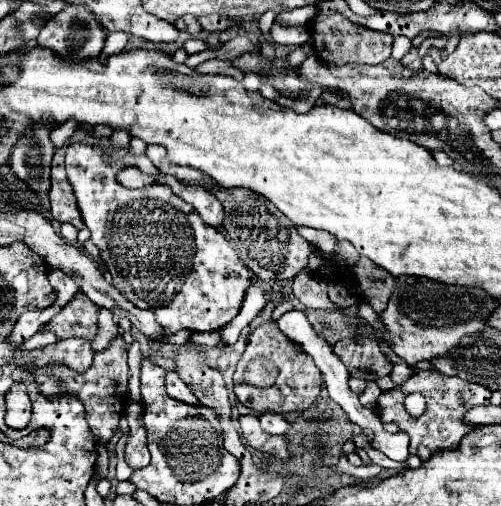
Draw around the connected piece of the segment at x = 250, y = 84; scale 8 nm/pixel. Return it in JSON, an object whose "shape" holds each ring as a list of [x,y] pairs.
{"shape":[[[247,73],[243,79],[243,86],[248,91],[258,91],[267,79],[255,73]]]}

